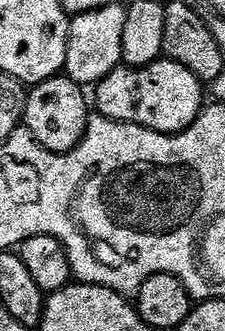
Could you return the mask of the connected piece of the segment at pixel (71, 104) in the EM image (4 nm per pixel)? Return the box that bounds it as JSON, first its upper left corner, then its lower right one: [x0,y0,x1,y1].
[23,74,90,154]

